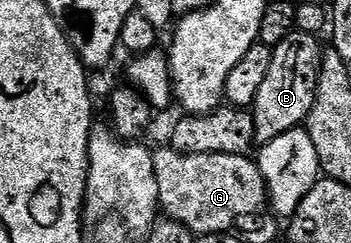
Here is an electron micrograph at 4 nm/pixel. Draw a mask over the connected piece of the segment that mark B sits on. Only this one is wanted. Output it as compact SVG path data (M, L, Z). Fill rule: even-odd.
M292 29L280 44L272 48L270 69L250 108L257 144L269 143L274 141L274 137L282 137L282 133L297 130L307 120L314 105L320 76L320 41L315 35Z

